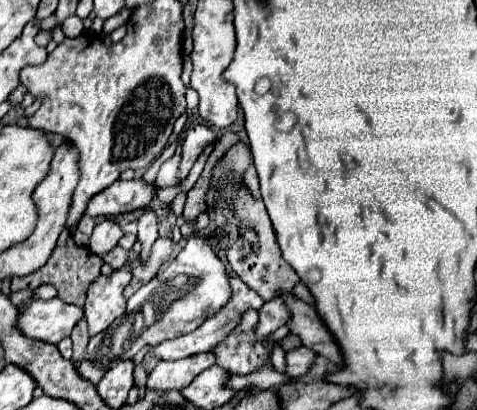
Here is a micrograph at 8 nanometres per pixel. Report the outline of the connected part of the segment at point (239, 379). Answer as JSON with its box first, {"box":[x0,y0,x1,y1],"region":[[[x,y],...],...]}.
{"box":[227,361,291,392],"region":[[[269,361],[267,364],[247,376],[231,374],[227,380],[227,388],[239,392],[243,388],[255,387],[259,390],[266,390],[272,387],[279,387],[288,382],[291,378],[284,373],[278,372]]]}

